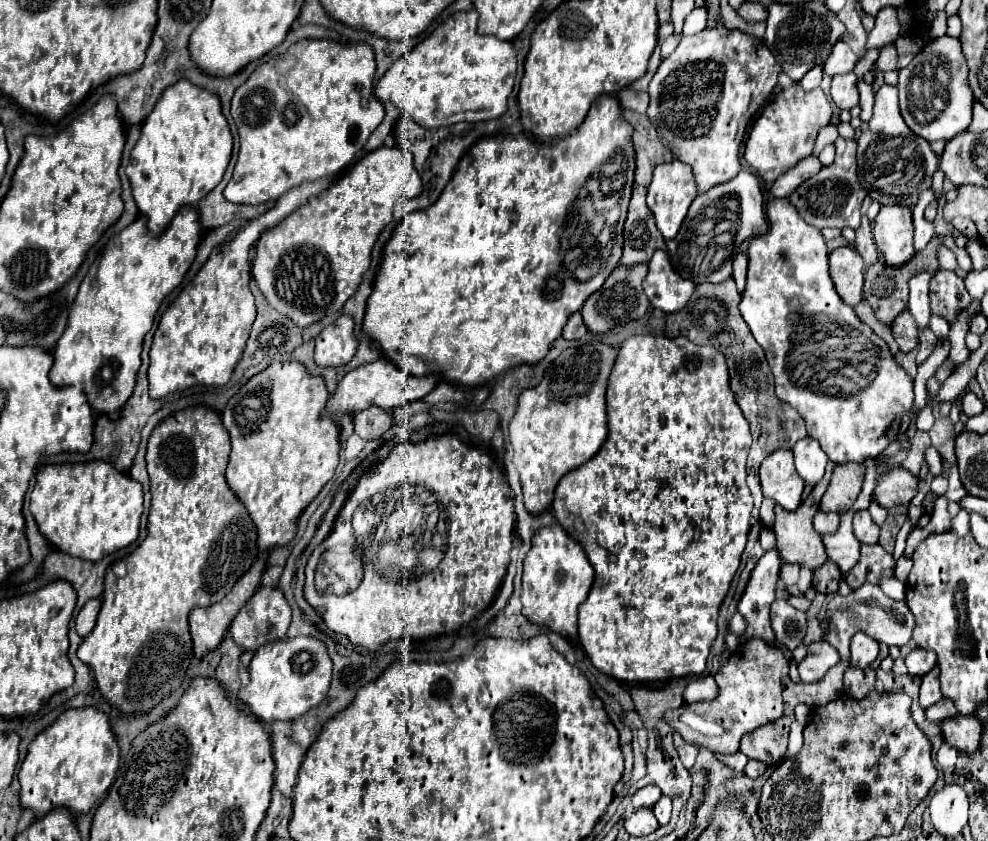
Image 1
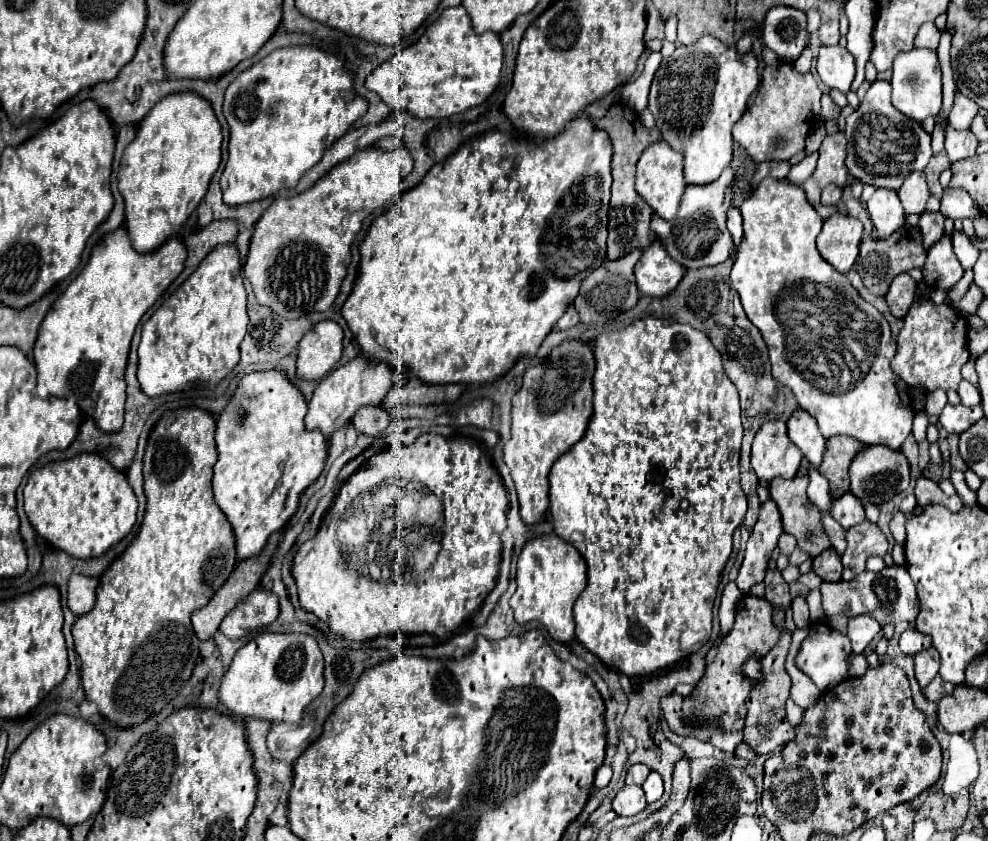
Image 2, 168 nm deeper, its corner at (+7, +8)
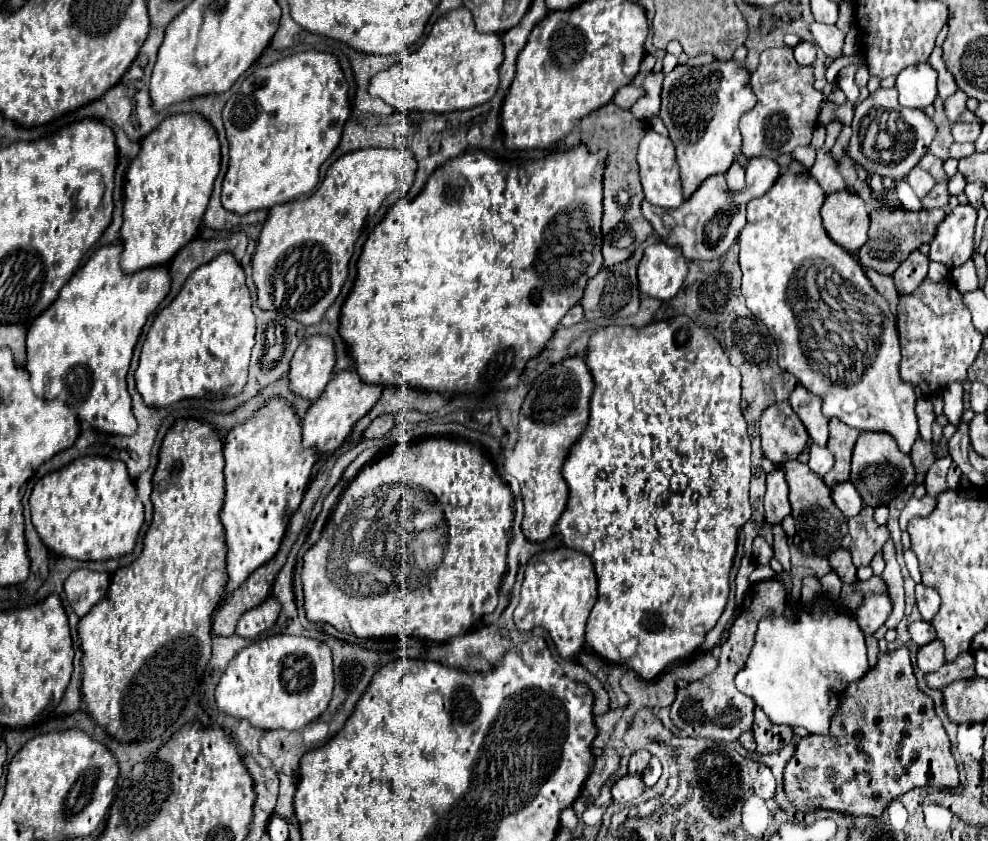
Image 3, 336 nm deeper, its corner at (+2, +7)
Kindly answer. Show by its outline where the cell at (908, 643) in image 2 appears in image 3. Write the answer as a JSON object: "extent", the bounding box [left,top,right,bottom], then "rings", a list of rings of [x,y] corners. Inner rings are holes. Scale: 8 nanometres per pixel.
{"extent":[908,620,936,646],"rings":[[[926,620],[912,622],[912,624],[908,626],[908,630],[910,630],[912,640],[914,640],[918,646],[926,646],[928,642],[932,642],[932,640],[936,638],[936,632],[934,632],[932,624],[930,624],[930,622],[926,622]]]}

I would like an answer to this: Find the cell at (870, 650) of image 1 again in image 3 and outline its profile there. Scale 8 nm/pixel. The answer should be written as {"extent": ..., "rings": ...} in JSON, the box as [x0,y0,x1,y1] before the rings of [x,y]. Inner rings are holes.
{"extent":[856,592,892,636],"rings":[[[876,592],[872,596],[866,596],[856,610],[856,620],[866,636],[874,634],[890,616],[892,612],[892,598],[890,592]]]}

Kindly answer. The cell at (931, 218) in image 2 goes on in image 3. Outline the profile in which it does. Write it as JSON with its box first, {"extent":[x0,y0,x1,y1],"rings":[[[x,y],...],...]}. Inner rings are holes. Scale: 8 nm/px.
{"extent":[922,180,948,208],"rings":[[[948,180],[934,184],[934,188],[922,198],[922,208],[944,208],[948,204]]]}

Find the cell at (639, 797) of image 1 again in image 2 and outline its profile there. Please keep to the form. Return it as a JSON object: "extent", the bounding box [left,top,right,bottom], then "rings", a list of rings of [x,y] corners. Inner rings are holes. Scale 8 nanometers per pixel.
{"extent":[625,763,649,785],"rings":[[[639,763],[639,765],[629,767],[625,781],[627,781],[627,785],[643,785],[645,779],[647,779],[647,775],[649,775],[649,769]]]}

